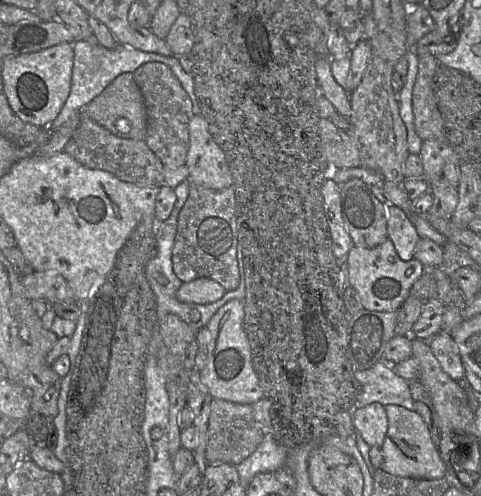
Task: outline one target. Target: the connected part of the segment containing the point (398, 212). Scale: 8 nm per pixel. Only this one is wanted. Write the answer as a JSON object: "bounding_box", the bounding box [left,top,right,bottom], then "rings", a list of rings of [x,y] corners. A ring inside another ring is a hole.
{"bounding_box":[385,203,420,261],"rings":[[[385,203],[385,218],[388,238],[398,256],[404,261],[413,259],[420,237],[406,213],[397,206]]]}

